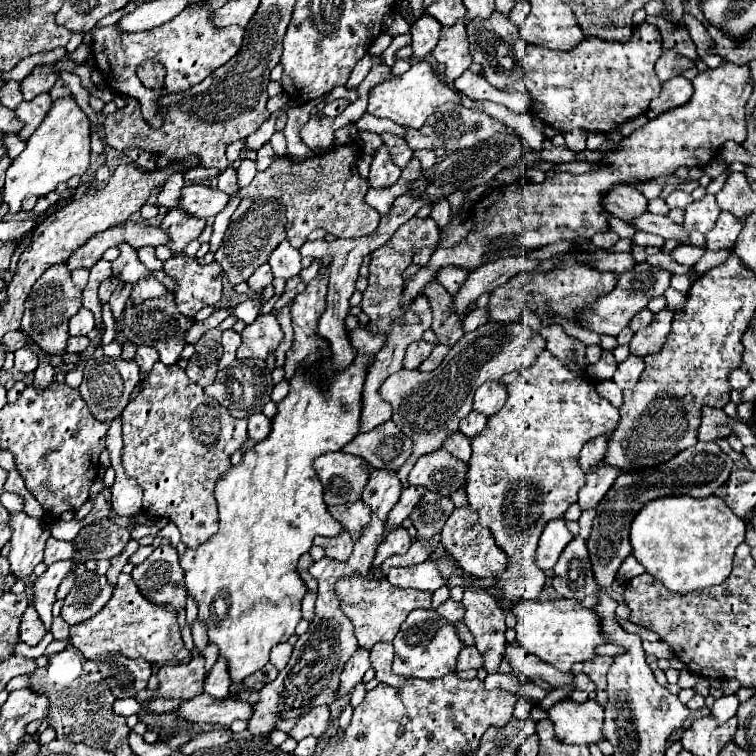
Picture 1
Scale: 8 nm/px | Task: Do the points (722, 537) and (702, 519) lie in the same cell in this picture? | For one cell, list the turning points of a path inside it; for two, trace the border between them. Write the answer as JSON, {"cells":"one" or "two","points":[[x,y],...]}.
{"cells":"one","points":[[711,531]]}

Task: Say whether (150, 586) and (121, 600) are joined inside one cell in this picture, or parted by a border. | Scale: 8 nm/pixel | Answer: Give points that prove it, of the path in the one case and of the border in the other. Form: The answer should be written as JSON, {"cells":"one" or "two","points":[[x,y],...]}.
{"cells":"two","points":[[130,574],[147,600],[155,604],[165,605],[167,608],[176,611]]}

